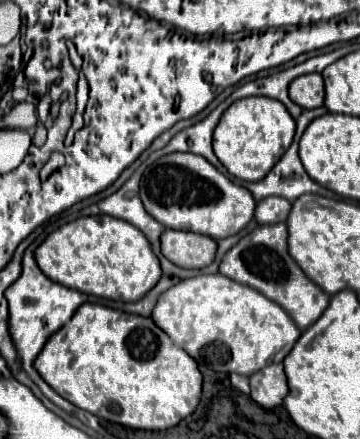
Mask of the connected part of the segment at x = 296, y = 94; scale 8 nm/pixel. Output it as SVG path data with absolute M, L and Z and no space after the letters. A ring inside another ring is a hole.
M303 74L295 78L289 86L289 98L301 108L319 108L323 106L323 78L321 74Z

